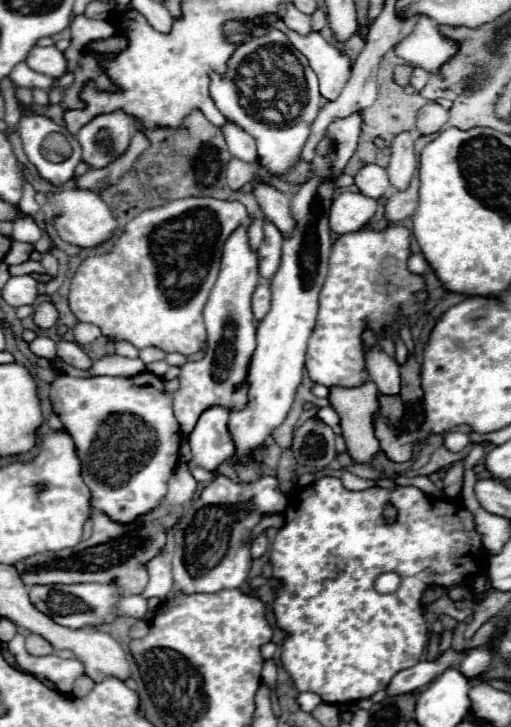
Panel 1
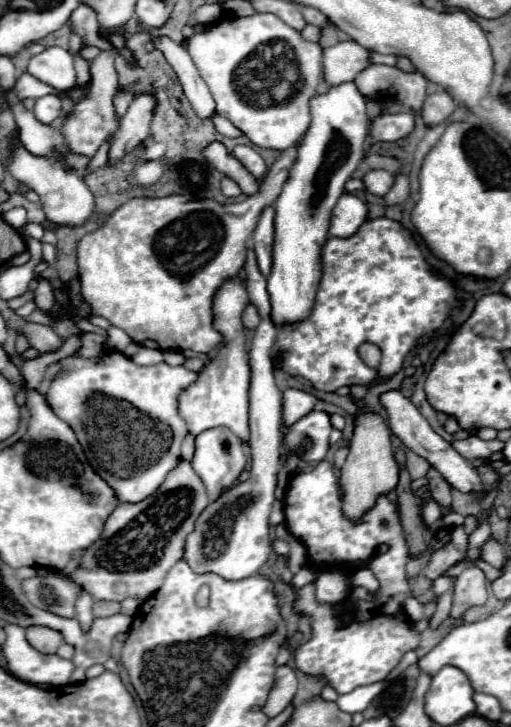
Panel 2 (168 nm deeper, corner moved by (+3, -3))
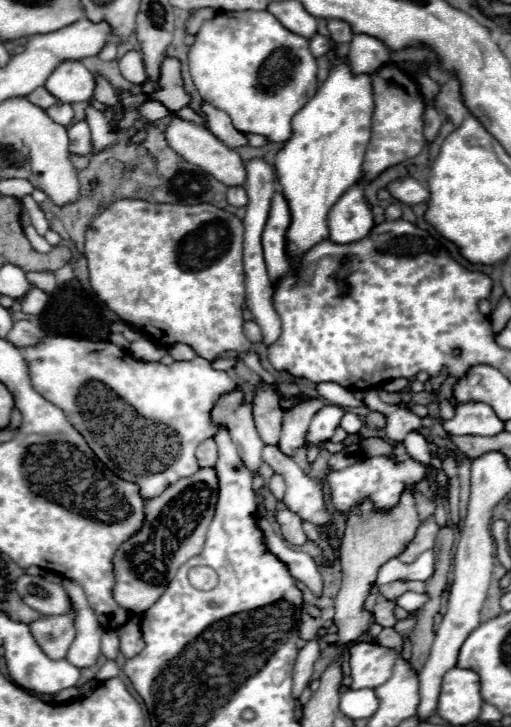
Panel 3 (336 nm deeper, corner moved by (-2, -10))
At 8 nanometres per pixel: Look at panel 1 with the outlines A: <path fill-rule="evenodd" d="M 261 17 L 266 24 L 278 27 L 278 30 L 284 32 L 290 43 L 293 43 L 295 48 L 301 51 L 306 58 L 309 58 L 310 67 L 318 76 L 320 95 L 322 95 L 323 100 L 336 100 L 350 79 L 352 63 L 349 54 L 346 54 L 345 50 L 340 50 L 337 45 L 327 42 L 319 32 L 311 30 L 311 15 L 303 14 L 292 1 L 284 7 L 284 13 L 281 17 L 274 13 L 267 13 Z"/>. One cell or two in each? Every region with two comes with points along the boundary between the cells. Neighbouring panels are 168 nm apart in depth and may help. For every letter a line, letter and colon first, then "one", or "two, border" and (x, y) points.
A: two, border (281, 17), (291, 29), (300, 34), (312, 31)

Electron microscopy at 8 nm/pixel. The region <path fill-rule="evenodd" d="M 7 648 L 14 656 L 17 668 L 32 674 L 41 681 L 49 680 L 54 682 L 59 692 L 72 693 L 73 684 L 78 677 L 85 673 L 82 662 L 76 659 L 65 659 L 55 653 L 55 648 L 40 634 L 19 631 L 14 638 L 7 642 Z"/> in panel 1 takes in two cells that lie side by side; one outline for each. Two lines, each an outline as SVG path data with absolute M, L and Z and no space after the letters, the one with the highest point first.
M16 633L14 638L7 642L7 648L14 656L17 668L32 674L41 681L54 682L59 692L72 693L73 684L78 677L85 673L82 662L76 659L65 659L56 653L47 656L34 656L26 651L25 634Z
M26 632L25 647L29 654L34 656L47 656L55 653L55 648L40 634Z

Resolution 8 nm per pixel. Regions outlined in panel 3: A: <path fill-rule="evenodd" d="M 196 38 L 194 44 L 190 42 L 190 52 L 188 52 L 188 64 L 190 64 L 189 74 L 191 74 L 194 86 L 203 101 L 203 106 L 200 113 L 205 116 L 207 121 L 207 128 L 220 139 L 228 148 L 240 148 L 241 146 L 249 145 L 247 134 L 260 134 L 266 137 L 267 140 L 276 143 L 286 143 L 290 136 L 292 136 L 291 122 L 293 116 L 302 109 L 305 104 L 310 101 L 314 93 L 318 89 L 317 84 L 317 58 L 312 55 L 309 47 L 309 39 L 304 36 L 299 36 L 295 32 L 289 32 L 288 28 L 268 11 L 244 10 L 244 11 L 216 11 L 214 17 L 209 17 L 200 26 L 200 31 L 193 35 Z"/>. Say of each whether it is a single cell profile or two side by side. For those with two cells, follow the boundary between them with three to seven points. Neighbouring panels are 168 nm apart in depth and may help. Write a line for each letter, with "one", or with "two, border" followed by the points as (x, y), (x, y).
A: two, border (203, 102), (207, 101), (221, 109), (230, 118), (231, 123), (246, 135)

